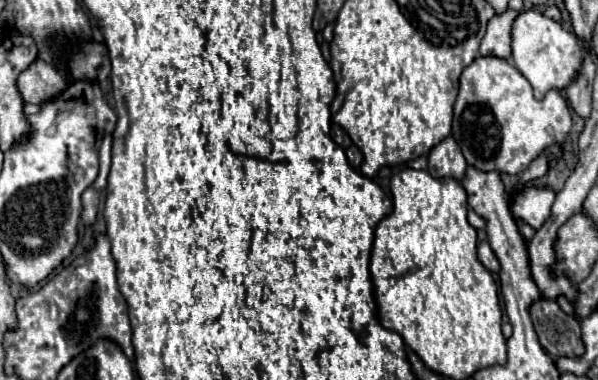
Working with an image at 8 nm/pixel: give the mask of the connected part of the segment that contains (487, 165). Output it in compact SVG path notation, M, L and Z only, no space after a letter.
M477 57L461 75L461 89L455 103L455 117L453 117L453 139L457 141L467 165L475 167L477 171L489 173L509 173L519 175L525 171L543 151L551 145L563 145L567 133L571 129L571 113L567 103L559 91L549 91L543 101L533 97L533 89L529 81L505 59L497 57Z

